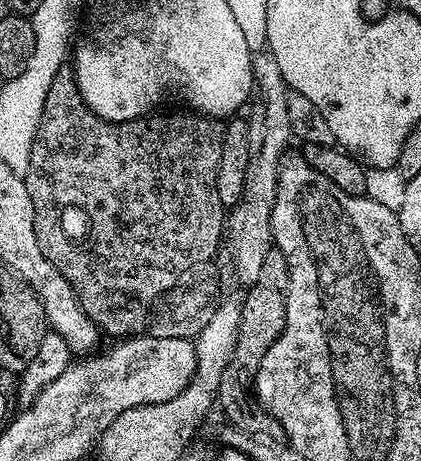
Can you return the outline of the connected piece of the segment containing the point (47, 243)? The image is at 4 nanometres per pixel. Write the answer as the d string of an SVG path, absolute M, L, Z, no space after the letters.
M60 75L56 77L53 87L49 87L49 95L45 95L45 105L41 115L41 123L37 127L35 146L29 159L29 171L26 175L29 199L33 199L33 219L35 220L35 234L37 243L41 247L43 257L67 282L70 283L75 298L81 303L85 315L104 334L111 339L126 339L138 334L138 327L142 325L144 308L148 301L155 297L161 289L175 278L175 274L182 274L192 270L200 263L207 263L211 256L220 252L224 236L225 206L217 195L217 167L221 163L221 147L223 146L224 126L214 117L204 117L194 111L183 113L167 113L164 117L148 115L138 117L136 121L107 121L103 117L91 112L91 109L81 99L79 88L75 86L74 76Z

